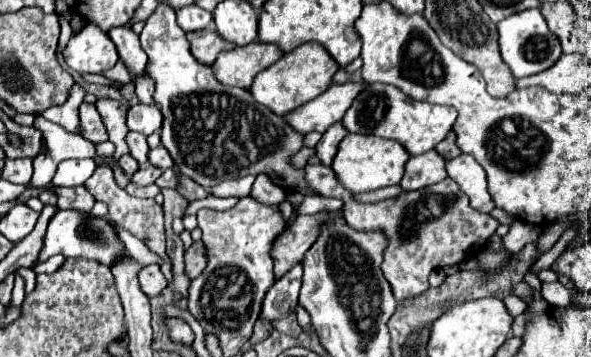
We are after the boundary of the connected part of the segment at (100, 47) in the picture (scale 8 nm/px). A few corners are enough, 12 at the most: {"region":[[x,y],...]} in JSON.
{"region":[[87,24],[69,40],[65,64],[103,74],[119,60],[109,34]]}

